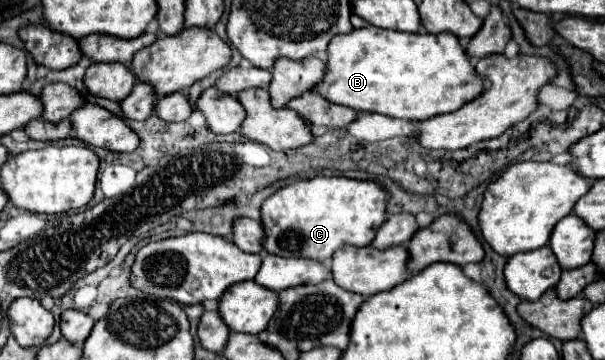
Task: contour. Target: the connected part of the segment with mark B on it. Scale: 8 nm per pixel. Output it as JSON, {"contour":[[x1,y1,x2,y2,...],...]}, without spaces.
{"contour":[[366,26,352,30,350,34,338,34,328,44,328,72,316,88,326,100,342,106,350,106,362,112,376,112,390,118,428,120,438,114,454,112,462,104,478,98,484,90,484,80,474,72,466,50,458,38,448,32,442,34,404,34,396,30,380,30]]}

